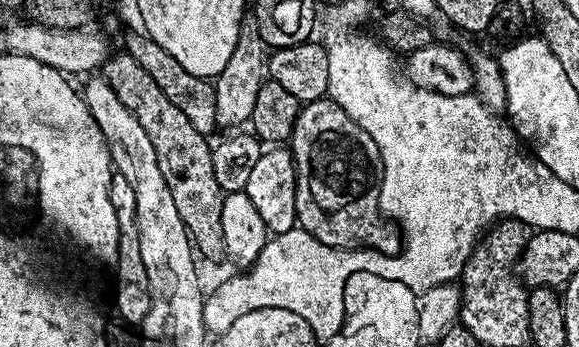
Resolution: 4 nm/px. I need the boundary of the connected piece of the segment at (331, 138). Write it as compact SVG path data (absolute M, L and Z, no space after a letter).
M325 96L301 107L290 149L296 162L297 225L305 229L308 222L328 222L328 230L332 230L336 238L321 238L319 242L337 250L369 246L384 255L395 255L388 250L388 242L400 233L393 223L384 219L379 209L384 165L373 137L347 116L336 101Z

